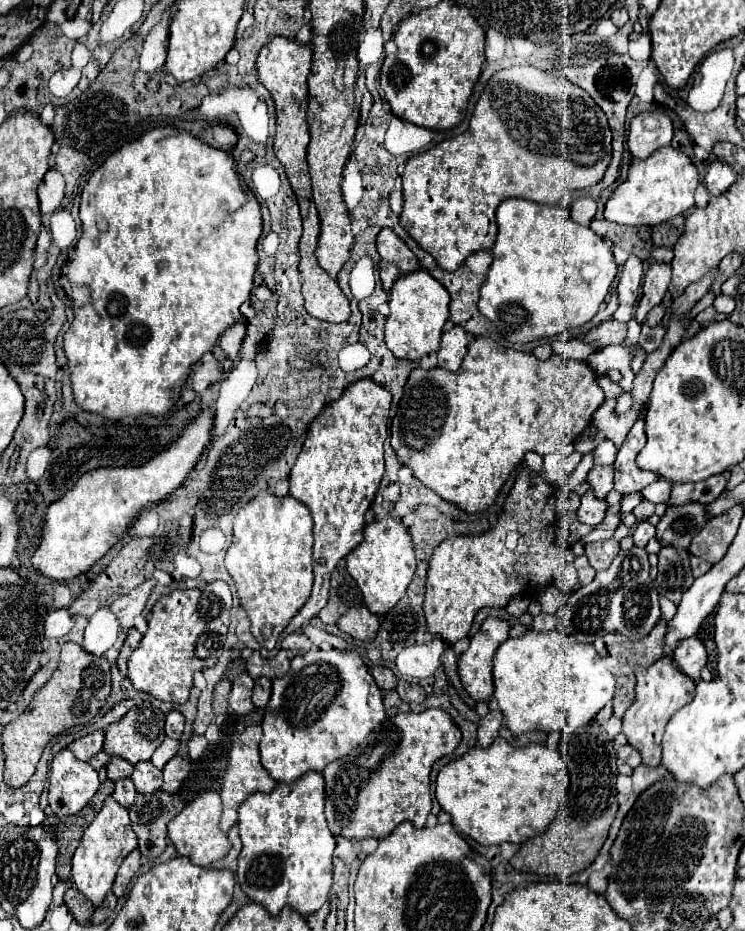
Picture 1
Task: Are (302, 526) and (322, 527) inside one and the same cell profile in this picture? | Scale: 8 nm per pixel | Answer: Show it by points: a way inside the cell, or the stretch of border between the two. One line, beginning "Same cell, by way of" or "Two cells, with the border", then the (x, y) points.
Two cells, with the border (303, 606), (309, 600), (314, 581), (313, 516), (306, 505), (303, 505), (303, 503), (289, 495)

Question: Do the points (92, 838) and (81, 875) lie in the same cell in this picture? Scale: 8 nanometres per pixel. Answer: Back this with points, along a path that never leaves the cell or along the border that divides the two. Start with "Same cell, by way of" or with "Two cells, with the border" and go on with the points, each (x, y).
Same cell, by way of (90, 855)

